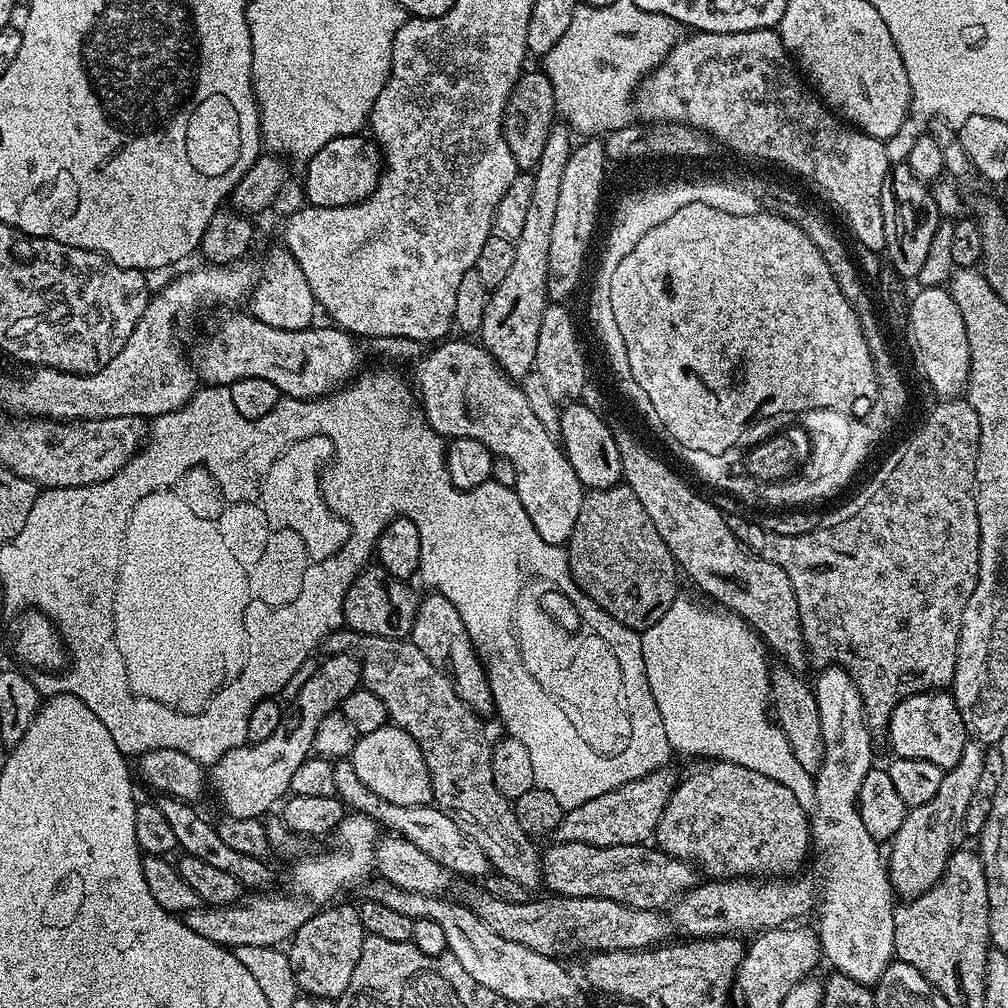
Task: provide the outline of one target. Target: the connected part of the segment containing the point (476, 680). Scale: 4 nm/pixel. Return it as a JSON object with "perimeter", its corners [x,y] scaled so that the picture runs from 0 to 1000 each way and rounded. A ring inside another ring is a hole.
{"perimeter":[[[434,587],[424,588],[425,591],[421,592],[414,598],[414,603],[411,613],[411,621],[408,622],[408,629],[406,635],[409,636],[411,641],[415,642],[415,645],[419,649],[423,650],[427,659],[433,664],[439,666],[441,671],[447,674],[450,681],[451,688],[454,688],[456,693],[468,706],[472,707],[478,712],[482,712],[484,708],[488,708],[490,703],[489,688],[485,681],[485,675],[482,672],[482,664],[477,652],[472,646],[463,625],[460,621],[456,609],[454,609],[453,603],[446,597],[444,593]]]}

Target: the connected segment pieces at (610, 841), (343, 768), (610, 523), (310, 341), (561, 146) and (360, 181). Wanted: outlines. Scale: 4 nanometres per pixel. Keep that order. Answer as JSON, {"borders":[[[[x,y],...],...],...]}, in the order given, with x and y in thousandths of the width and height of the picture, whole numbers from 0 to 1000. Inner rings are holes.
{"borders":[[[[660,760],[626,774],[601,788],[579,796],[577,800],[563,803],[558,815],[549,825],[553,836],[577,835],[579,838],[615,839],[642,836],[651,825],[653,815],[663,798],[664,790],[673,777],[673,770]]],[[[345,752],[334,753],[329,758],[328,773],[333,781],[333,789],[349,806],[358,806],[359,809],[365,810],[388,826],[398,829],[403,835],[411,835],[411,839],[415,839],[415,843],[419,843],[423,851],[435,855],[435,859],[438,859],[449,870],[473,869],[473,871],[479,871],[485,868],[486,858],[482,847],[478,847],[478,839],[474,839],[470,831],[458,827],[453,817],[447,812],[442,812],[442,808],[438,808],[438,804],[435,804],[432,798],[391,800],[383,796],[381,792],[375,792],[375,788],[359,780],[355,768],[351,768],[349,755]]],[[[618,478],[607,484],[588,484],[580,487],[577,502],[573,506],[573,518],[569,518],[569,526],[562,541],[563,561],[567,576],[578,590],[585,592],[594,601],[596,608],[604,616],[621,621],[625,625],[638,629],[665,601],[673,590],[671,571],[673,561],[661,538],[657,538],[657,530],[653,530],[649,518],[645,518],[645,510],[637,503],[637,498]]],[[[234,310],[231,313],[224,314],[191,350],[189,348],[189,364],[203,382],[225,383],[236,379],[236,375],[264,375],[264,379],[276,383],[279,394],[313,398],[342,384],[354,372],[353,364],[357,361],[354,338],[341,326],[311,323],[300,327],[272,327],[272,323],[264,323],[264,319],[260,319],[255,313],[242,310]]],[[[550,125],[542,137],[538,157],[527,168],[530,188],[526,191],[526,204],[522,204],[522,217],[518,220],[518,232],[510,239],[510,260],[506,269],[492,286],[487,287],[480,306],[480,313],[474,330],[475,340],[492,356],[496,364],[508,376],[516,379],[529,368],[534,347],[534,323],[538,323],[538,312],[546,301],[544,297],[544,269],[546,268],[546,235],[554,205],[558,173],[569,146],[569,135],[563,126]]],[[[354,133],[329,138],[307,158],[302,167],[305,201],[313,206],[341,206],[356,202],[372,188],[380,170],[380,152],[366,136]]]]}

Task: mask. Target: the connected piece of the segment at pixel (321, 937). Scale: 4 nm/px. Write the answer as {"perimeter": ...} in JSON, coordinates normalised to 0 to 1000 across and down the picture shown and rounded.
{"perimeter":[[[311,911],[301,917],[285,938],[284,945],[298,984],[303,988],[313,988],[314,992],[332,994],[343,982],[345,971],[353,957],[355,940],[352,936],[341,940],[340,935],[333,933],[337,929],[336,919],[317,912]]]}

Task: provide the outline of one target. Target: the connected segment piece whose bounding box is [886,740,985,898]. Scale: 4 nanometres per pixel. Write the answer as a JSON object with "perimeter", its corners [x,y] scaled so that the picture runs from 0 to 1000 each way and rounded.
{"perimeter":[[[962,734],[958,738],[954,751],[950,752],[947,761],[938,765],[935,780],[931,780],[927,792],[923,796],[915,796],[915,800],[901,803],[899,812],[895,815],[891,827],[887,827],[883,840],[879,845],[879,860],[881,874],[885,877],[886,886],[893,891],[913,889],[923,883],[935,871],[940,853],[945,845],[953,840],[957,832],[956,813],[958,800],[962,800],[966,782],[974,768],[977,743],[973,737]]]}

